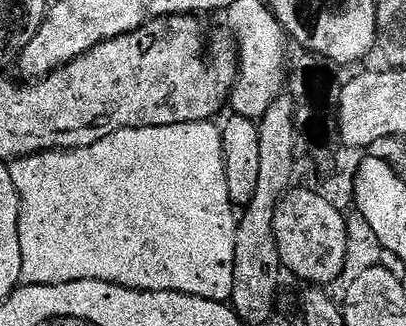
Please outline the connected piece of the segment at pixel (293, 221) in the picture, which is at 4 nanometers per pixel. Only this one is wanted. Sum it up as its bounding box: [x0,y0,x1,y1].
[273,186,349,285]

